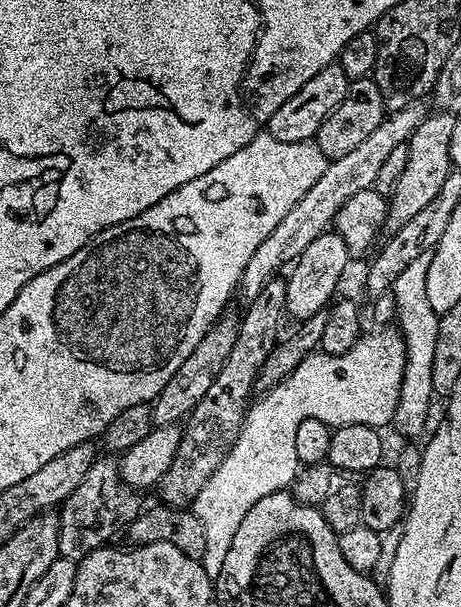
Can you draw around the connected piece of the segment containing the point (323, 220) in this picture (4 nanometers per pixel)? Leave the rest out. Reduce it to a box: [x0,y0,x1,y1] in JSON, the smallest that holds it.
[239,100,426,300]

